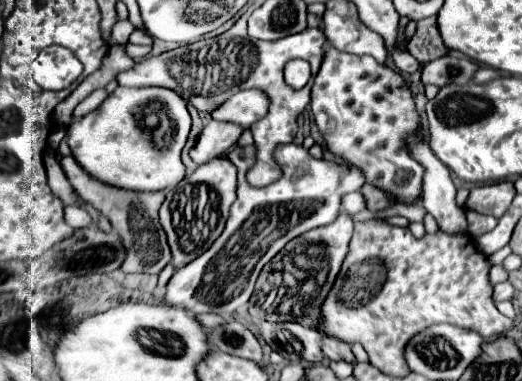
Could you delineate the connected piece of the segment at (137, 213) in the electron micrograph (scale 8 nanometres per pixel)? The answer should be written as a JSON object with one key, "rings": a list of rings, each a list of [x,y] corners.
{"rings":[[[73,156],[63,158],[61,166],[63,166],[73,190],[79,194],[79,198],[83,198],[91,206],[95,206],[103,216],[107,216],[111,226],[113,226],[113,230],[123,238],[123,244],[127,248],[127,260],[123,262],[121,270],[123,272],[159,274],[165,268],[165,264],[171,260],[171,252],[169,252],[165,230],[159,226],[159,206],[165,200],[165,192],[163,190],[157,190],[157,192],[133,192],[133,190],[113,188],[113,186],[103,184],[101,180],[93,178],[91,174],[87,174]]]}

